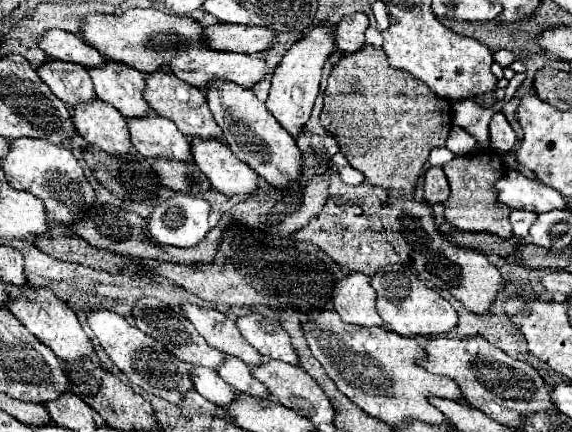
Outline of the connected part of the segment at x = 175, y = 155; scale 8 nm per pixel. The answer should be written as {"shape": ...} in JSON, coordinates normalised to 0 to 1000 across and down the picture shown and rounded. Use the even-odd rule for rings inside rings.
{"shape":[[[274,262],[222,275],[233,340],[250,363],[288,363],[309,373],[334,368],[330,322],[306,294],[302,280]]]}

